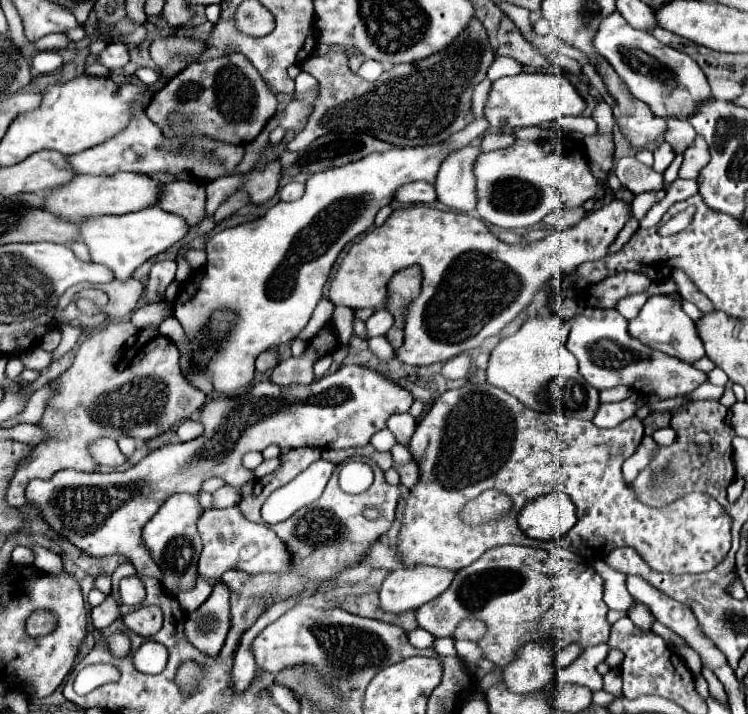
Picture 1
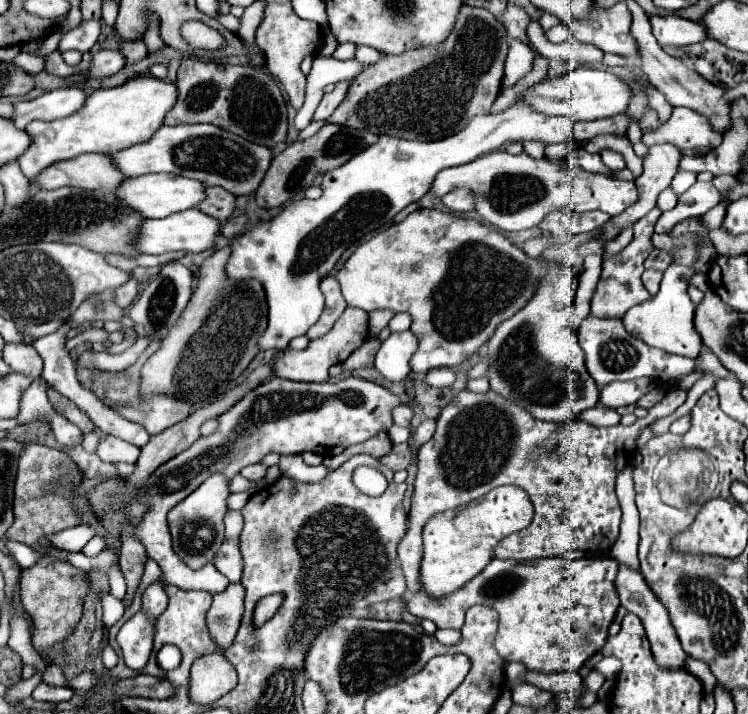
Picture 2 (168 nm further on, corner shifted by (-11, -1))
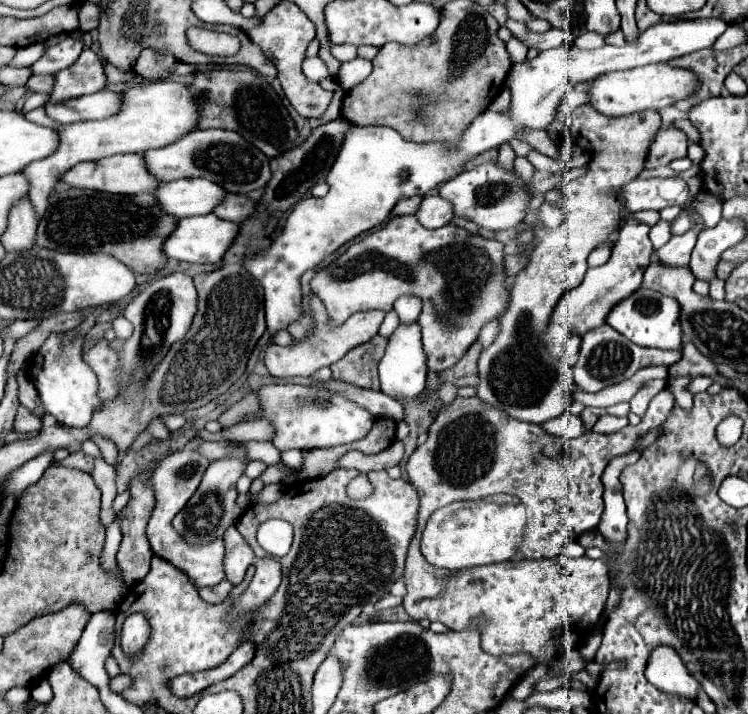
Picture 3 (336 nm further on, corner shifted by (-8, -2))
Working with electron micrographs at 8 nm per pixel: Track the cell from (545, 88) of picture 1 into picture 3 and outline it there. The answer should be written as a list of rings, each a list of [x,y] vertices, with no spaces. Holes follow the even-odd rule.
[[[649,64],[623,72],[609,72],[595,78],[591,86],[589,104],[605,116],[625,116],[641,110],[661,110],[675,104],[677,100],[689,98],[699,86],[699,80],[693,70],[675,68],[669,64]]]

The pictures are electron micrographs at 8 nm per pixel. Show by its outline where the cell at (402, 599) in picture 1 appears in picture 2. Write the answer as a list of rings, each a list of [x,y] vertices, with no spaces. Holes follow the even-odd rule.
[[[502,485],[488,495],[432,517],[424,527],[424,559],[420,567],[420,587],[434,599],[458,591],[476,577],[492,559],[496,543],[510,533],[516,533],[532,521],[532,501],[526,491],[514,485]]]

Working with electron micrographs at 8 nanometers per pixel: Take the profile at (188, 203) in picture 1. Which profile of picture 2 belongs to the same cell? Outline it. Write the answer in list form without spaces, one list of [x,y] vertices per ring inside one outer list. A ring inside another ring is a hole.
[[[206,187],[206,197],[204,201],[200,201],[196,205],[196,209],[216,217],[220,223],[224,223],[232,211],[234,211],[234,205],[236,205],[236,197],[228,191],[224,191],[222,187]]]

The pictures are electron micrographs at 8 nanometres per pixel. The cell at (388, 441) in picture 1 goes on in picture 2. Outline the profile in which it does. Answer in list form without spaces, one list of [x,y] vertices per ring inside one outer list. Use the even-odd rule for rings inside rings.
[[[392,425],[390,431],[388,431],[388,437],[392,441],[392,445],[398,445],[398,443],[406,443],[410,439],[410,431],[406,427],[398,427],[398,425]]]

